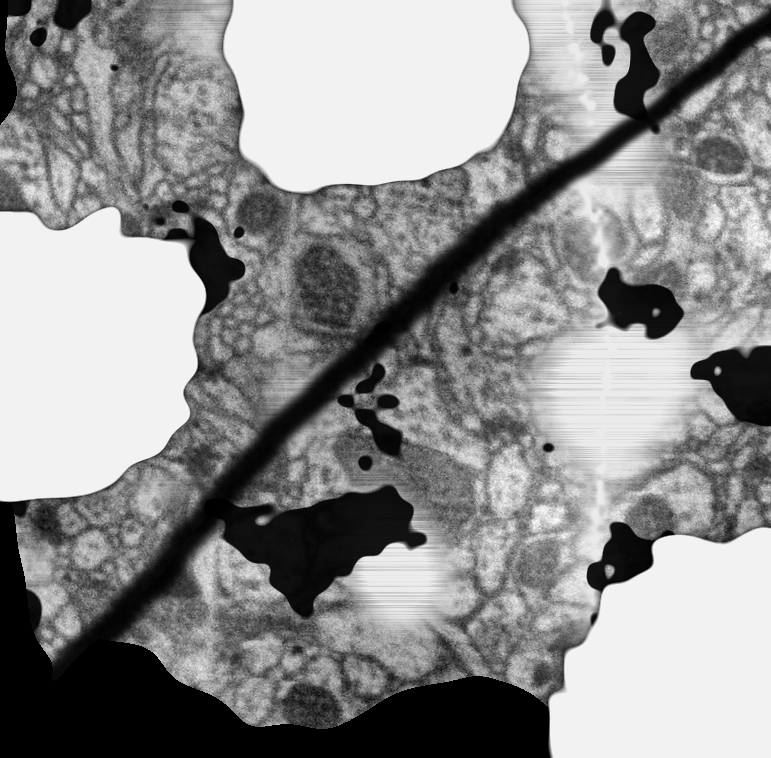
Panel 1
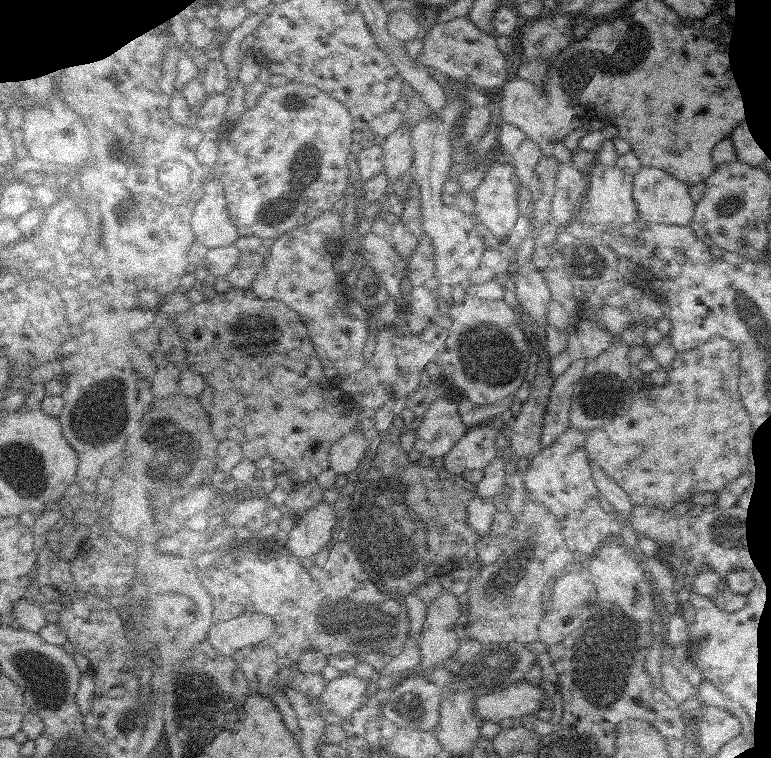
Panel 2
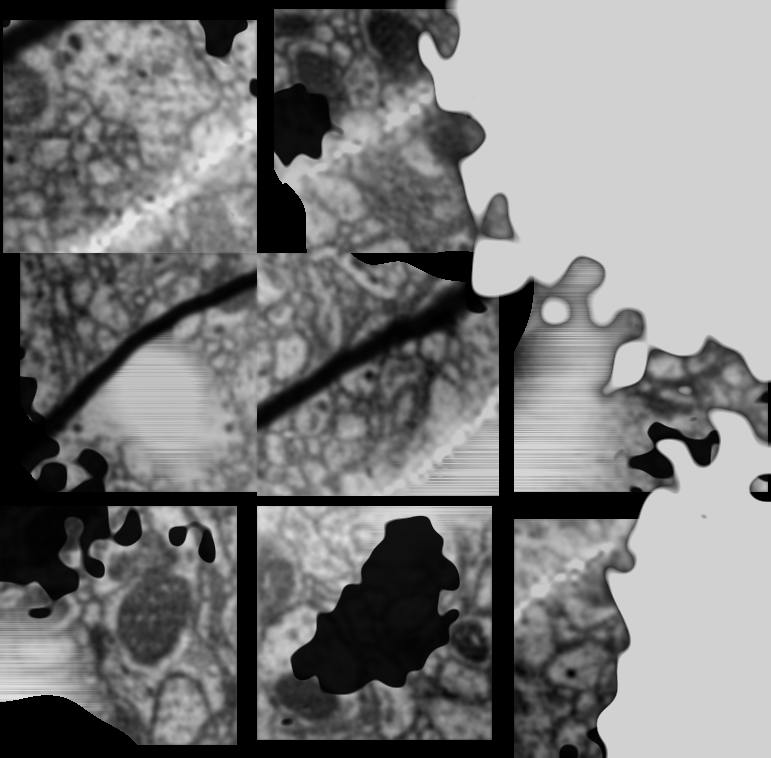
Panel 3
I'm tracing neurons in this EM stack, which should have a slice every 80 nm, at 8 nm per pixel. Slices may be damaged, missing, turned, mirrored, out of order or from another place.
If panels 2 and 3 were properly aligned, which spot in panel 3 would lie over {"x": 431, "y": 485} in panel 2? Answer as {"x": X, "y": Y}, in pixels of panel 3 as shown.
{"x": 526, "y": 698}

